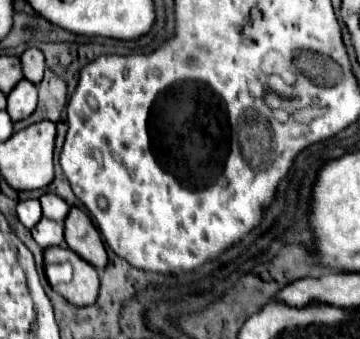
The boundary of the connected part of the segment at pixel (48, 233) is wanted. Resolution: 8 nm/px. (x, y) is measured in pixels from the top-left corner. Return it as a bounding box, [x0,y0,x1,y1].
[31,218,65,248]

